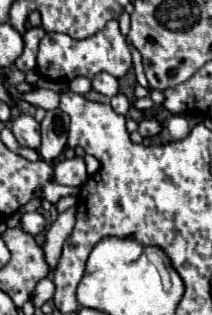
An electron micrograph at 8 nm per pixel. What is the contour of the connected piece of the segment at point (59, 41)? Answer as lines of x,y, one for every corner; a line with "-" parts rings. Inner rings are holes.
110,20
104,30
96,32
90,38
84,38
80,42
74,42
68,34
56,34
48,32
40,40
40,52
38,52
38,74
42,78
54,80
54,82
70,82
76,76
94,78
98,72
108,72
116,78
124,78
126,72
132,66
130,50
126,46
126,38
118,30
118,20

